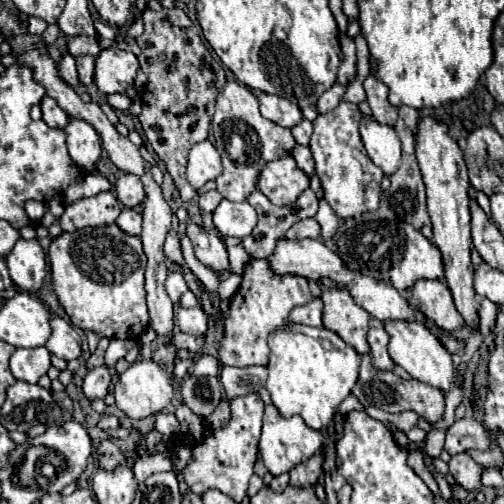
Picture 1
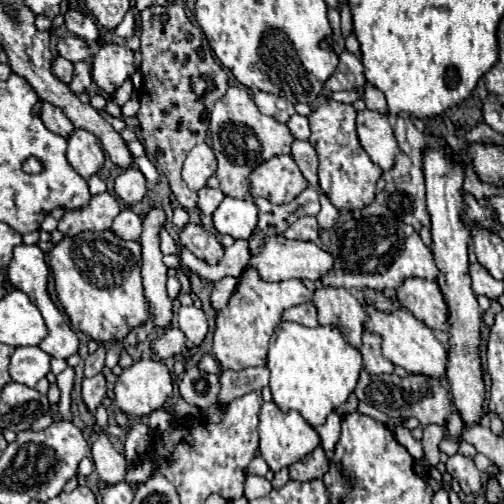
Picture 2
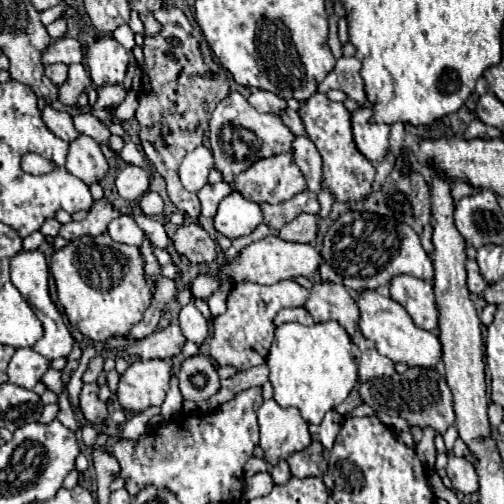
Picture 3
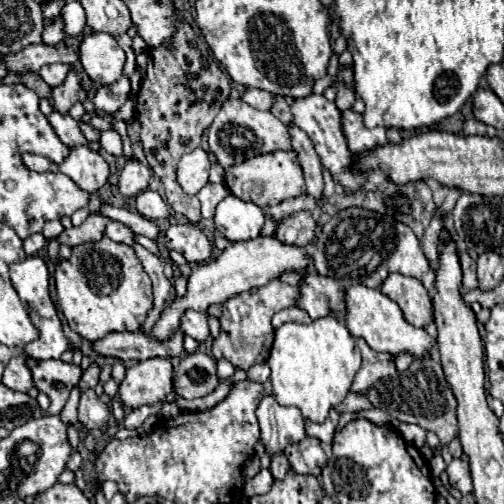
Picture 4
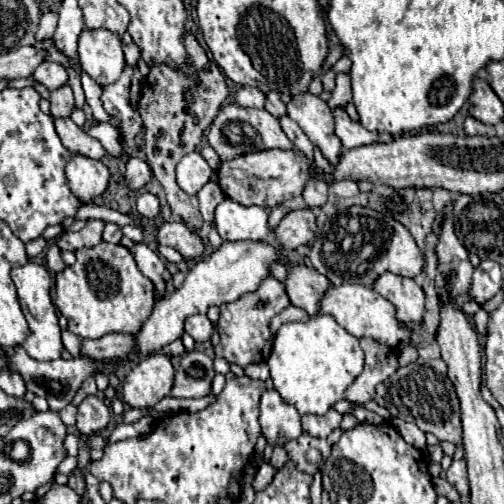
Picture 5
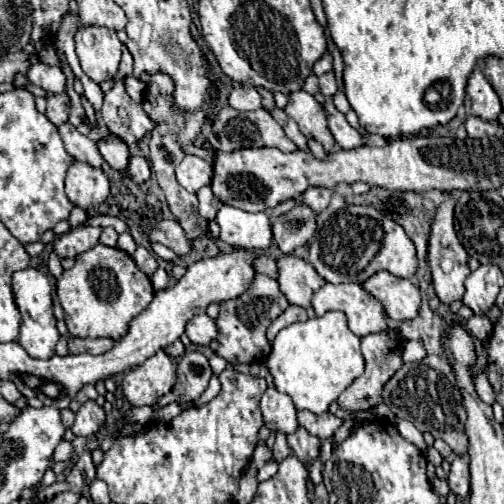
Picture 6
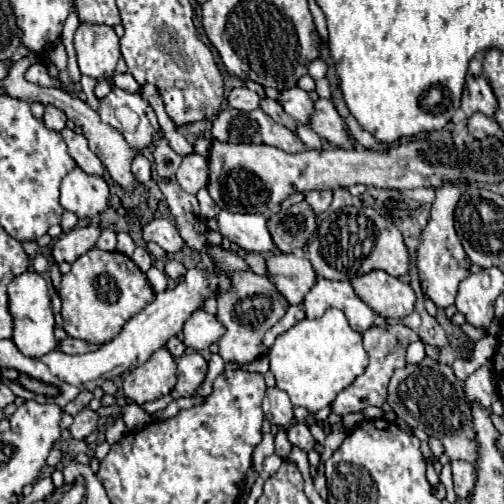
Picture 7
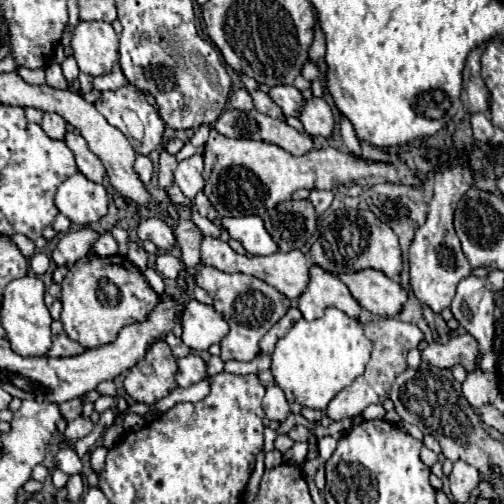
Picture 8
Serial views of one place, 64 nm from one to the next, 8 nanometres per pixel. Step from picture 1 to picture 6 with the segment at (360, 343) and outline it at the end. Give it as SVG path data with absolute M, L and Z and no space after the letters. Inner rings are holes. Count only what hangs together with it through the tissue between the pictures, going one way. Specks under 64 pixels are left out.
M284 256L278 260L278 268L280 268L280 290L282 294L288 298L290 304L302 306L308 312L312 310L310 298L312 292L320 290L322 284L326 284L326 280L314 270L314 266L302 258L296 256Z

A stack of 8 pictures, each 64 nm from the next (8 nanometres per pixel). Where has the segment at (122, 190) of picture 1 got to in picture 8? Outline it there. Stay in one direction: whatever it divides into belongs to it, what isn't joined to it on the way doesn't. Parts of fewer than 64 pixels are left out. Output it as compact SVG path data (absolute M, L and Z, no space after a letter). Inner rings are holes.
M136 156L136 162L134 162L134 172L138 174L138 178L148 184L150 178L152 178L152 162L148 156Z

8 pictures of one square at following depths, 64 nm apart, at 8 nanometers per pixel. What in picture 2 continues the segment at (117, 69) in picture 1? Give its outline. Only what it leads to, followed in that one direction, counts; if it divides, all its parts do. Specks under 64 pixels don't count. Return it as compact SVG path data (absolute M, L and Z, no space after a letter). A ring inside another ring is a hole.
M106 42L92 58L92 80L106 94L114 94L134 72L134 52L124 46Z

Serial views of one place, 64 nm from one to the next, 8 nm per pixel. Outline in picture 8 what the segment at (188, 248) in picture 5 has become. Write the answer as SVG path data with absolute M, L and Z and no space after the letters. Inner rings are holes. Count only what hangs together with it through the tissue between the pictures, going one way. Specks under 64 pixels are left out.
M148 218L144 222L140 222L138 226L138 238L150 240L158 246L158 250L168 252L170 248L176 246L176 236L174 236L174 228L168 226L162 218Z

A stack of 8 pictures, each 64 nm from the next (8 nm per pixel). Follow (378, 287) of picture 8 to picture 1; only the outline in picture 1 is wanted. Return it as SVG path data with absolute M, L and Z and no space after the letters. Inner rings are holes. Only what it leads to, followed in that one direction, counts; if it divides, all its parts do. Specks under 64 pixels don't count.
M420 280L410 288L412 304L420 308L426 316L432 316L440 328L446 332L455 333L466 328L462 314L454 306L454 298L446 282L440 280Z

